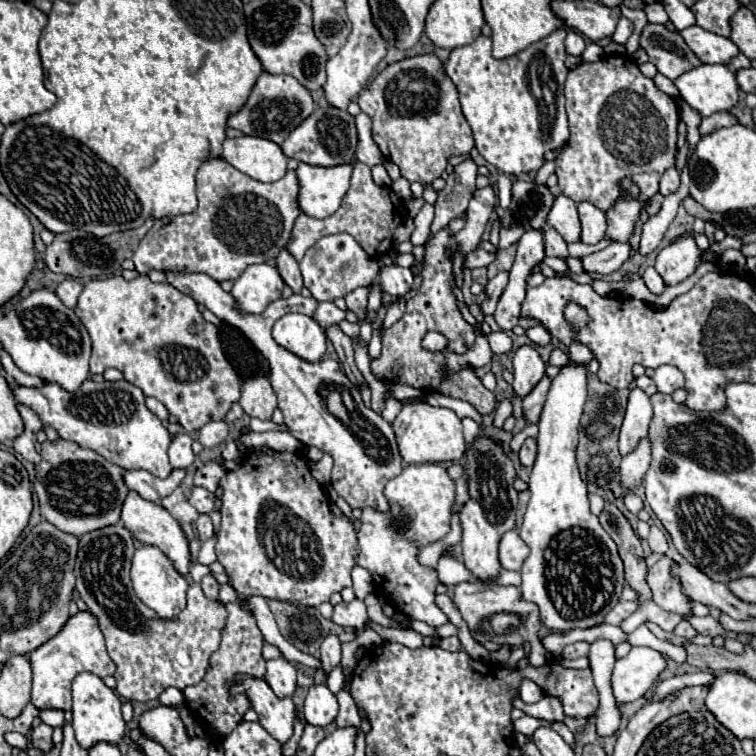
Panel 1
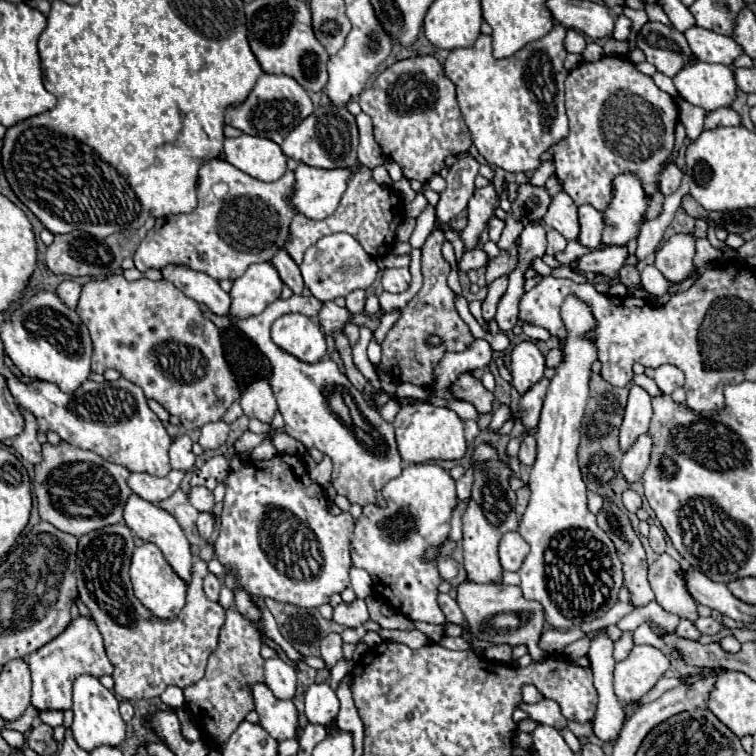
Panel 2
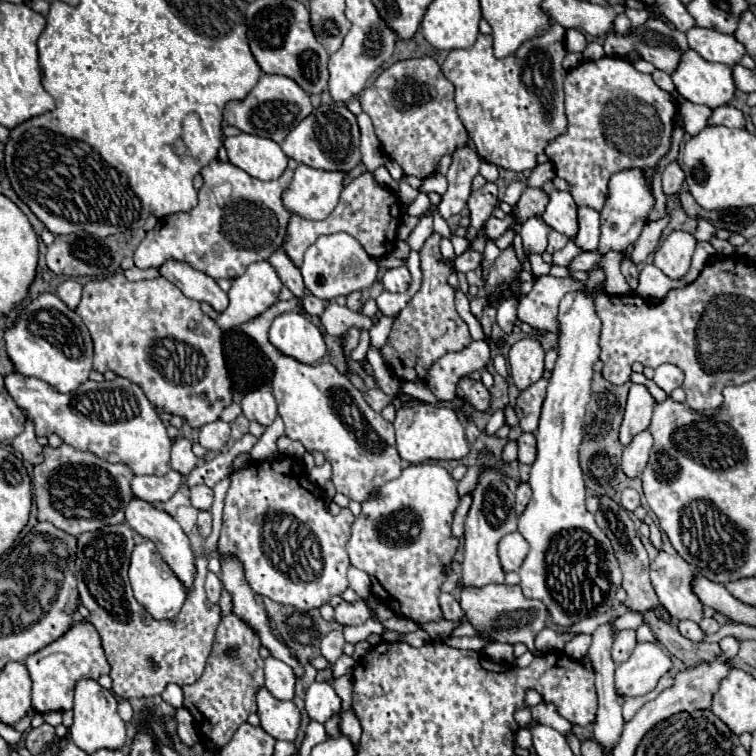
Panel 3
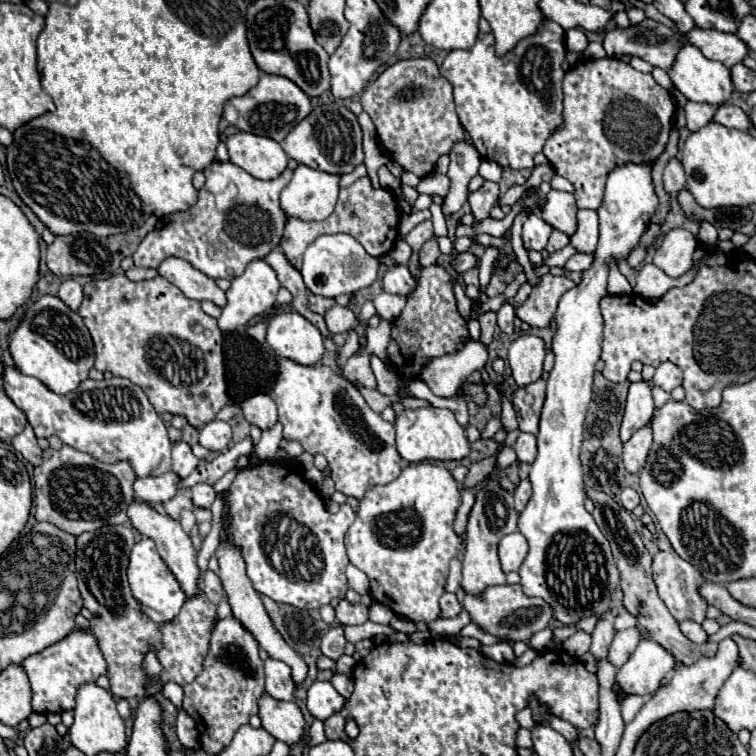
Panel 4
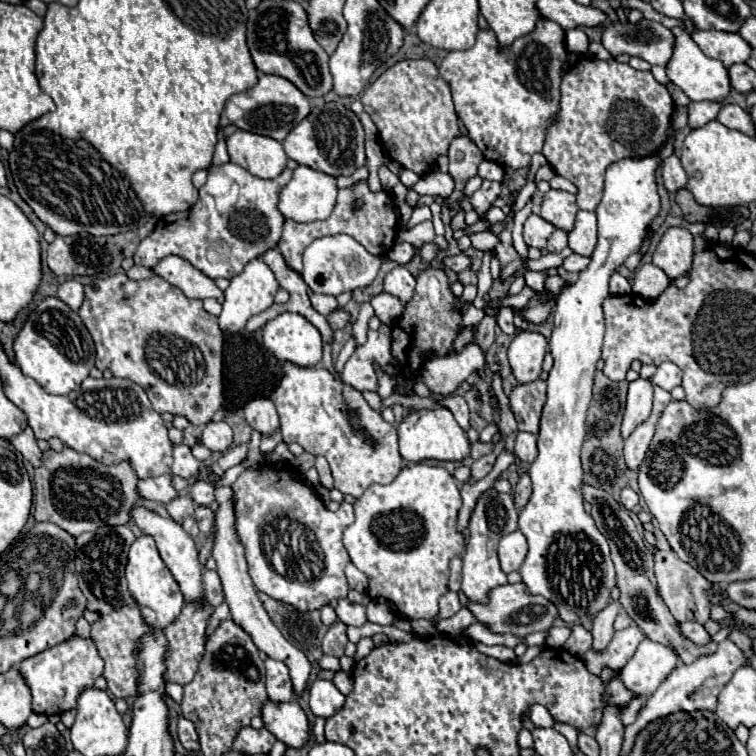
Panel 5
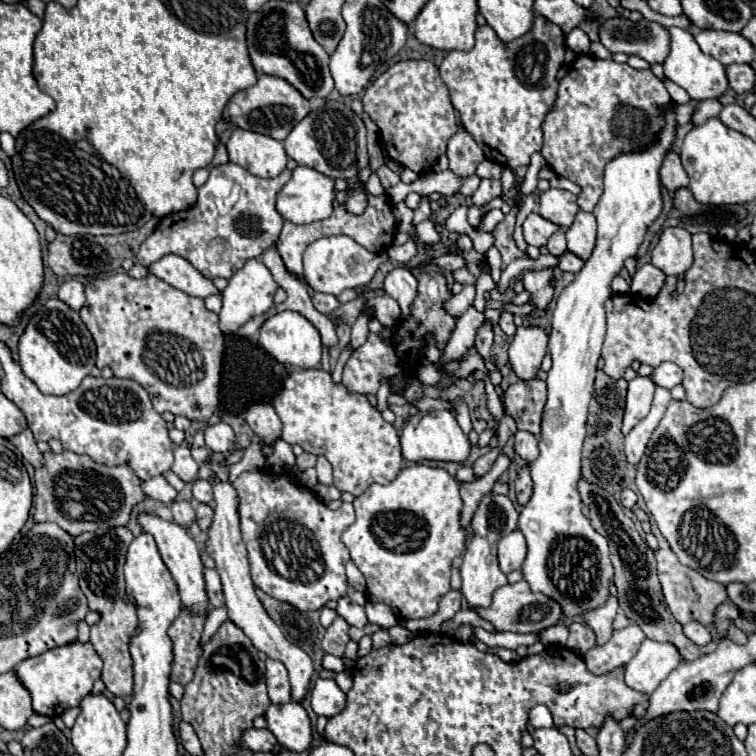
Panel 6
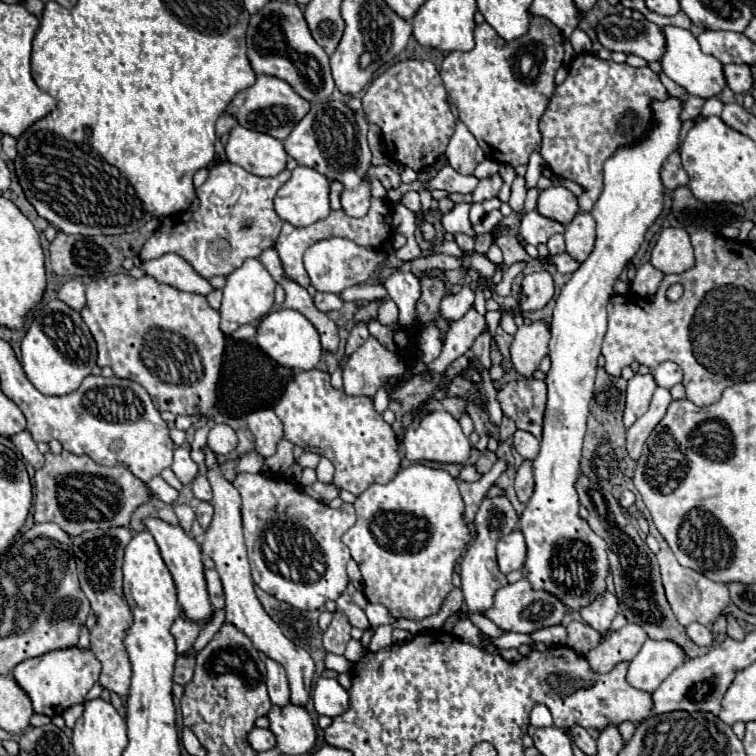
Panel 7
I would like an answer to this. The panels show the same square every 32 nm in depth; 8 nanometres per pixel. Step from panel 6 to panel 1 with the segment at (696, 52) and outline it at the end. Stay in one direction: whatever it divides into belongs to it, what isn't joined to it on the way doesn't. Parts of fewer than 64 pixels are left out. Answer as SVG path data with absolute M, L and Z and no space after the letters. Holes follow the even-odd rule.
M704 64L686 74L676 82L680 96L688 106L700 112L702 118L714 112L732 112L738 104L738 82L736 76L722 64Z

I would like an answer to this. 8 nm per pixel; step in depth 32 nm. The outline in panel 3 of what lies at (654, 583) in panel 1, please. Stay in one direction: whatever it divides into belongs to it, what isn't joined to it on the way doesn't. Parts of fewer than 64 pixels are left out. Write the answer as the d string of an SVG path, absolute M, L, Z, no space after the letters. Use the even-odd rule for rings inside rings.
M660 552L650 564L650 580L658 594L660 604L676 618L702 618L702 604L690 588L696 570L680 556Z

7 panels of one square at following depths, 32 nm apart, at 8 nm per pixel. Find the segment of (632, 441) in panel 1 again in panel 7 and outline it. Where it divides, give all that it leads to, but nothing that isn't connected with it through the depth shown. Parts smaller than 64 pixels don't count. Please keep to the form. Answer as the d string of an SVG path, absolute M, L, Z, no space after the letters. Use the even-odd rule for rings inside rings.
M636 374L632 380L628 380L628 394L626 394L626 410L624 410L624 428L628 430L638 416L646 414L646 408L650 408L652 394L656 390L656 382L652 374Z

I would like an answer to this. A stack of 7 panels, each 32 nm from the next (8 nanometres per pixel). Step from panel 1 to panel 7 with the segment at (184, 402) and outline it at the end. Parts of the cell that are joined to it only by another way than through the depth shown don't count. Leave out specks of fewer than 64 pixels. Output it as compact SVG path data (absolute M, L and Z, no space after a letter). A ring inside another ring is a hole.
M112 274L92 280L86 286L86 306L82 310L82 320L96 340L100 368L110 366L114 376L128 378L144 386L160 412L168 410L172 414L184 416L210 416L224 354L224 334L218 328L220 314L206 304L204 296L176 290L154 280L152 276L136 280L130 274Z

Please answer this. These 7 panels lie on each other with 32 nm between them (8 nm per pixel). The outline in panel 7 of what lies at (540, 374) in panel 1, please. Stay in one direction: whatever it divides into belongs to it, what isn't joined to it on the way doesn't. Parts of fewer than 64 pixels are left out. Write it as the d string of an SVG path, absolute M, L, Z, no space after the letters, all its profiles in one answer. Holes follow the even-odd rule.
M534 322L518 328L514 342L510 346L510 356L514 370L520 376L532 378L542 358L548 354L548 340L550 340L550 330L544 322Z

